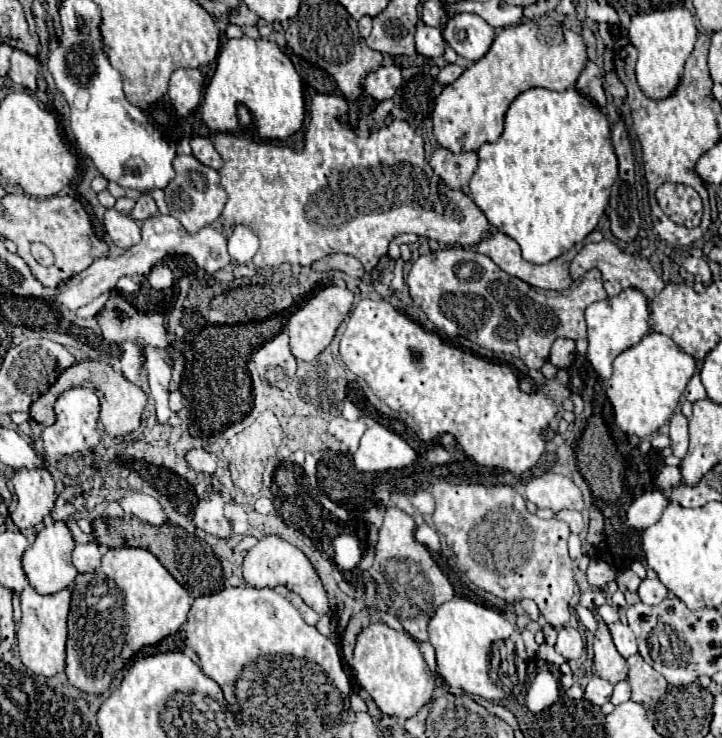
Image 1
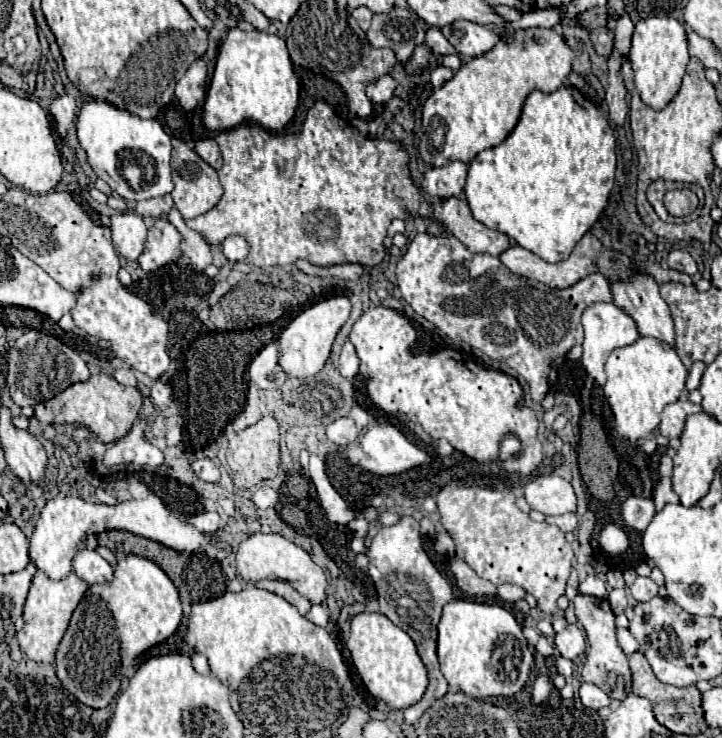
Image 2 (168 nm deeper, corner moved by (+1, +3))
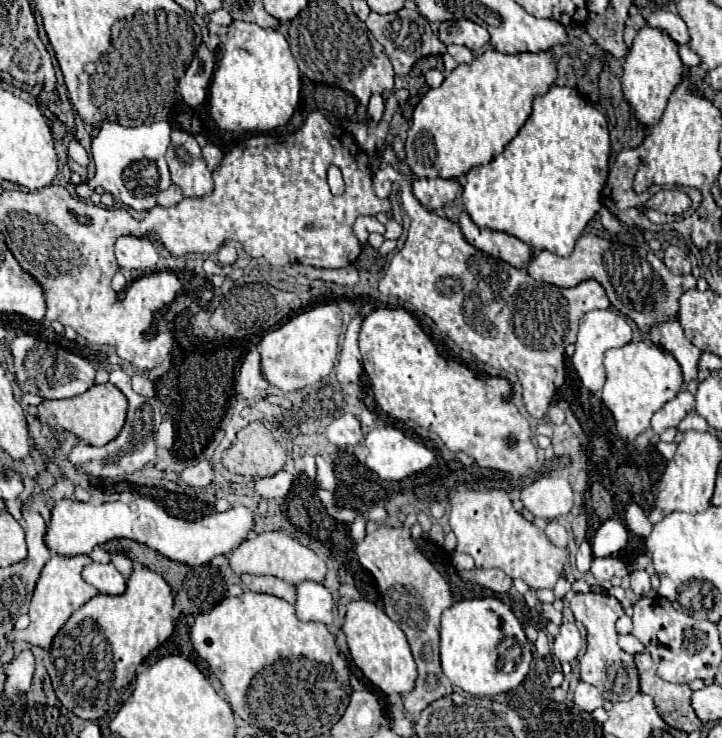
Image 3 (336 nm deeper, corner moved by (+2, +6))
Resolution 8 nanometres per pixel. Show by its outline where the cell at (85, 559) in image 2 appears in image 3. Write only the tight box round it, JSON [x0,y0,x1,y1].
[83,561,125,595]

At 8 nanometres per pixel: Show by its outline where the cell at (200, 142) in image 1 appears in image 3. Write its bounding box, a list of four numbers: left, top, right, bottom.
[203,143,223,171]

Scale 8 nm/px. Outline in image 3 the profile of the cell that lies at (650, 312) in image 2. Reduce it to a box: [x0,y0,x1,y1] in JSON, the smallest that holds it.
[649,319,701,383]

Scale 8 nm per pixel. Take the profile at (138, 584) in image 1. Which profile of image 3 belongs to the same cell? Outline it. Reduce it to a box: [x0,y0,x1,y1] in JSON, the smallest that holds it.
[45,565,175,719]

